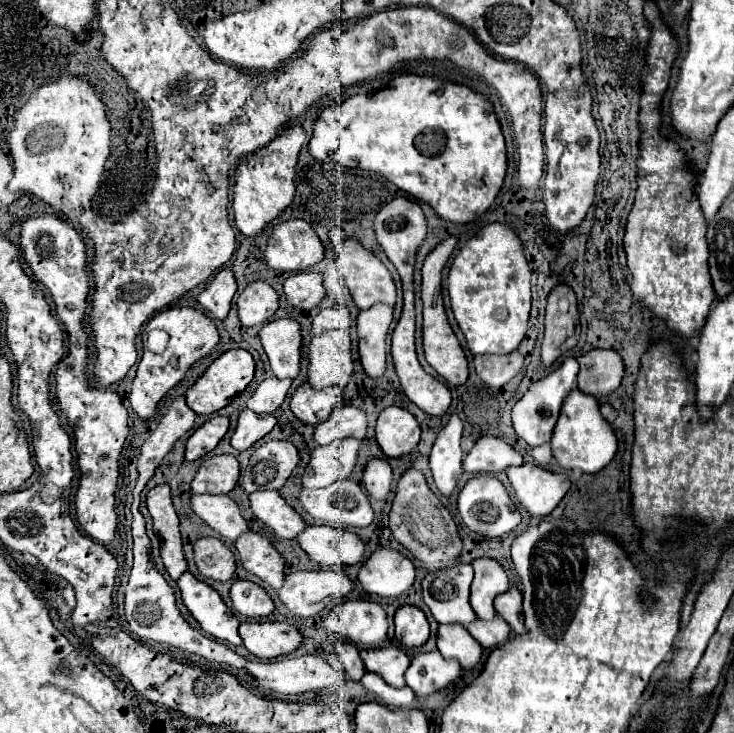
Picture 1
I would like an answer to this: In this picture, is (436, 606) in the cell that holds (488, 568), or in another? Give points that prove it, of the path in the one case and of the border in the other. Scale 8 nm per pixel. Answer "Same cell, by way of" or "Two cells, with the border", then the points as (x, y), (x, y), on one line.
Two cells, with the border (472, 564), (473, 581), (471, 584), (470, 603), (472, 604), (472, 609), (474, 610), (474, 613), (477, 615), (477, 618)

